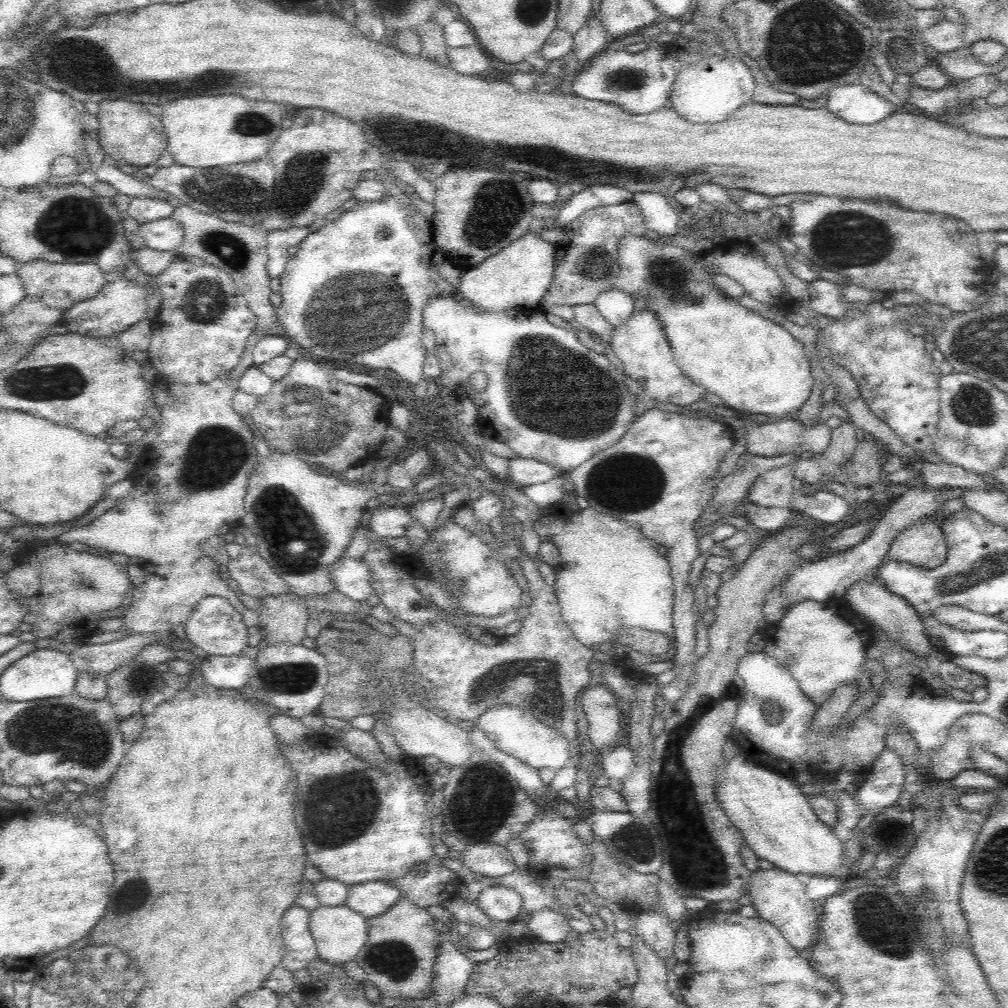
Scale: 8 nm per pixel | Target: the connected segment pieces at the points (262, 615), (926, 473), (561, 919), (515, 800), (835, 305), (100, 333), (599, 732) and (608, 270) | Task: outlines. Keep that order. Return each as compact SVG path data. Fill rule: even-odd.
M288 592L288 594L282 594L282 596L258 600L261 600L262 604L257 610L259 613L259 623L257 626L266 631L265 639L269 644L278 644L278 642L300 644L308 636L306 630L311 615L308 614L309 607L304 598Z
M923 457L923 464L918 475L922 476L926 485L932 488L982 488L987 482L980 474L968 471L955 464L946 464L944 462L932 462Z
M548 906L530 913L528 929L540 941L556 944L556 942L564 941L573 928L569 925L567 915L556 908L552 910Z
M473 749L470 760L462 766L450 767L448 781L442 785L444 830L464 842L491 842L508 845L508 840L519 836L524 826L537 813L538 804L522 787L499 765L486 762L482 753Z
M819 277L809 282L809 300L806 304L816 314L839 318L846 311L846 302L838 284Z
M124 277L114 282L106 282L100 292L88 300L80 300L63 311L61 322L68 327L68 332L80 333L91 337L114 338L132 326L136 321L144 318L148 310L146 303L146 289L135 280Z
M593 683L578 699L588 719L588 737L597 756L616 746L621 720L616 707L618 700L614 700L614 694L602 684Z
M631 199L608 206L588 208L576 220L564 226L565 238L556 244L553 279L549 289L539 302L538 309L548 304L590 304L601 292L614 288L620 272L618 246L628 235L642 236L647 228L641 208Z

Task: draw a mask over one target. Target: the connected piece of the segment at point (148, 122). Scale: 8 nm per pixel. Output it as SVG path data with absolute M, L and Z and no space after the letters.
M102 100L99 104L97 115L100 121L98 130L99 143L102 147L103 158L117 164L118 166L128 166L129 168L140 168L140 166L150 166L155 163L162 152L167 148L167 136L161 124L161 118L152 116L146 106L128 102L128 100Z

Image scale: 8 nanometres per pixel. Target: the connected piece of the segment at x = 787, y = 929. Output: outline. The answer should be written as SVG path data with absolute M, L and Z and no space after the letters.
M758 868L750 872L749 895L752 897L752 906L762 919L771 922L781 933L792 948L804 950L810 940L814 940L819 932L823 904L827 898L810 900L805 893L804 878L792 875L789 872L780 872L780 868L763 870Z

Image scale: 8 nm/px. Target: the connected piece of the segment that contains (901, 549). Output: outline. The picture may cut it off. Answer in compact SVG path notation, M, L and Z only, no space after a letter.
M928 519L910 524L900 534L896 534L885 560L897 560L932 569L944 562L947 550L942 529Z

